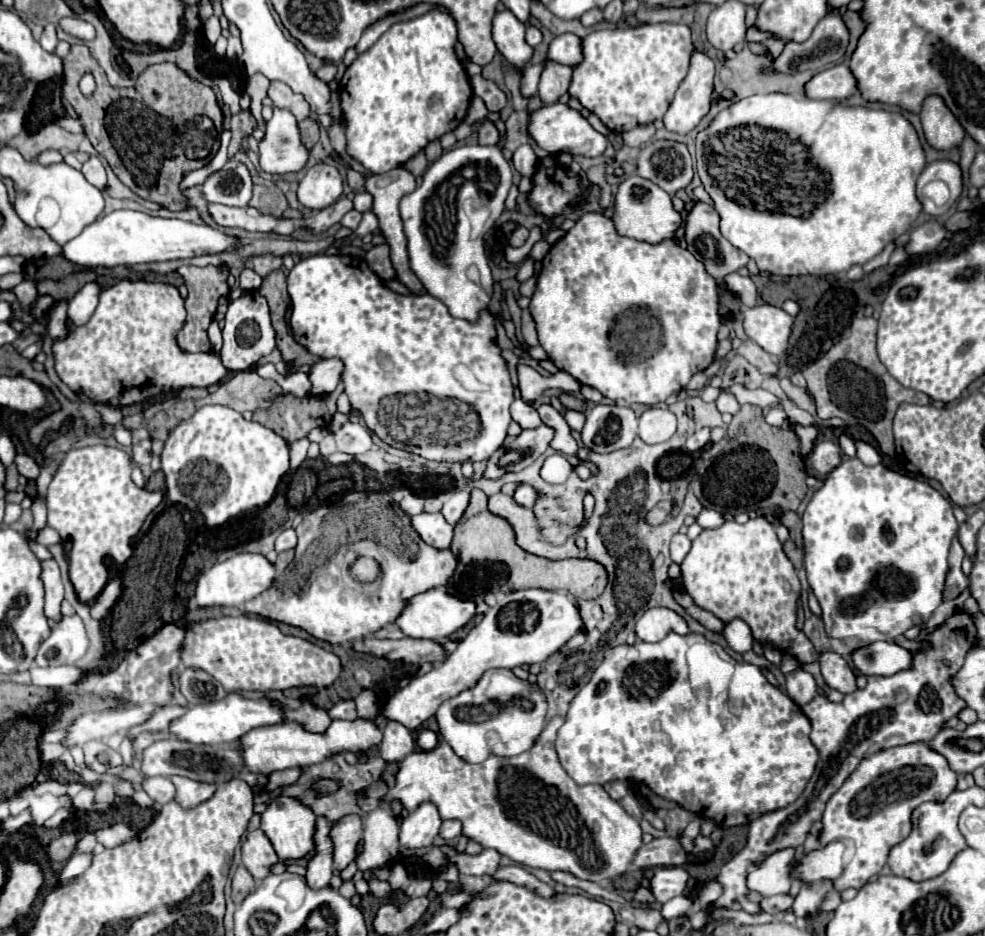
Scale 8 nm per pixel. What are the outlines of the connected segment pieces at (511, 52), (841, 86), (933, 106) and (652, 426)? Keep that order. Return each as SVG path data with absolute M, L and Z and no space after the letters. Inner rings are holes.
M509 9L495 13L493 41L501 55L515 67L523 67L533 55L533 47L525 43L525 25Z
M845 63L833 65L831 69L813 75L803 89L809 99L837 99L837 101L843 101L857 91L855 79Z
M929 95L925 99L921 111L921 123L925 139L933 149L951 151L961 147L965 139L965 129L959 125L953 113L949 113L945 103L937 95Z
M649 407L639 417L639 437L645 443L661 443L675 435L677 419L669 409Z

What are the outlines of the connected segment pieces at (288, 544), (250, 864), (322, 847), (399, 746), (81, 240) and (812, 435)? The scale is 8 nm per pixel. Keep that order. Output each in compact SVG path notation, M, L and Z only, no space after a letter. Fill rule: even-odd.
M289 527L289 529L283 529L275 541L275 551L281 553L281 551L287 551L287 549L293 549L297 545L297 535L295 535L295 529Z
M261 829L247 833L247 839L243 843L243 865L247 867L247 871L257 881L261 881L271 875L271 867L275 863L279 863L279 857L265 833Z
M319 815L317 827L315 827L315 855L309 859L307 865L307 883L313 889L321 889L329 885L329 879L333 875L333 839L331 829L333 821Z
M389 721L383 731L383 743L381 743L379 755L387 763L393 763L393 761L401 761L405 755L413 753L413 749L417 749L413 733L409 729L405 729L401 723Z
M113 211L89 227L79 237L65 243L63 257L81 267L115 267L115 265L137 265L151 261L191 259L201 255L233 253L243 247L241 239L225 229L213 225L197 225L183 219L153 217L143 211Z
M791 425L793 431L797 433L799 437L799 443L801 443L801 455L807 457L813 447L815 447L815 439L817 439L817 427L803 427L803 425Z

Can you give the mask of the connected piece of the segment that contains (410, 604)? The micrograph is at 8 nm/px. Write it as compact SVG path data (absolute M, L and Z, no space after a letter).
M435 587L435 589L423 591L419 595L407 599L403 605L403 611L393 621L393 625L399 627L403 631L403 635L407 635L407 637L437 641L437 639L443 639L443 637L455 633L457 629L461 629L471 617L475 617L473 601L461 601L461 599L449 595L449 591L445 587Z

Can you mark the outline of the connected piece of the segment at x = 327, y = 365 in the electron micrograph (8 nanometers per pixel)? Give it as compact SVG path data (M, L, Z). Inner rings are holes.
M323 359L323 361L315 363L311 369L311 375L309 375L309 379L313 383L311 393L317 397L329 395L337 387L343 369L345 369L345 365L341 359Z

